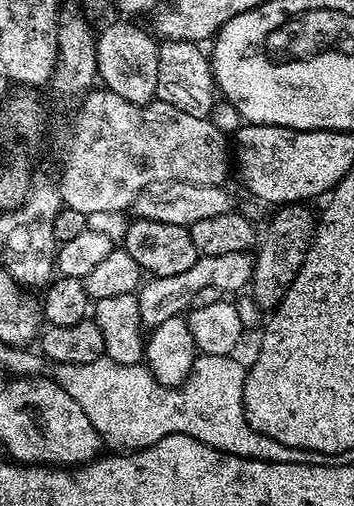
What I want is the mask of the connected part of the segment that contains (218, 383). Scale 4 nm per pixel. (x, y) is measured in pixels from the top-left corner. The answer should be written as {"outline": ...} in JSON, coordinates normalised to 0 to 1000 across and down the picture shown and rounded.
{"outline":[[[565,698],[542,721],[542,737],[517,761],[477,765],[446,757],[446,749],[418,731],[415,719],[347,721],[322,717],[308,706],[288,704],[266,717],[220,717],[218,721],[169,719],[155,723],[147,739],[158,757],[232,804],[243,828],[266,836],[266,848],[282,864],[305,872],[339,891],[410,887],[446,868],[469,868],[469,860],[537,860],[616,891],[638,891],[650,899],[703,903],[720,911],[760,911],[763,915],[853,915],[856,919],[907,917],[910,903],[901,895],[879,895],[862,887],[808,883],[706,844],[689,818],[689,749],[695,721],[667,713],[664,704],[630,706],[627,702],[582,702]]]}

